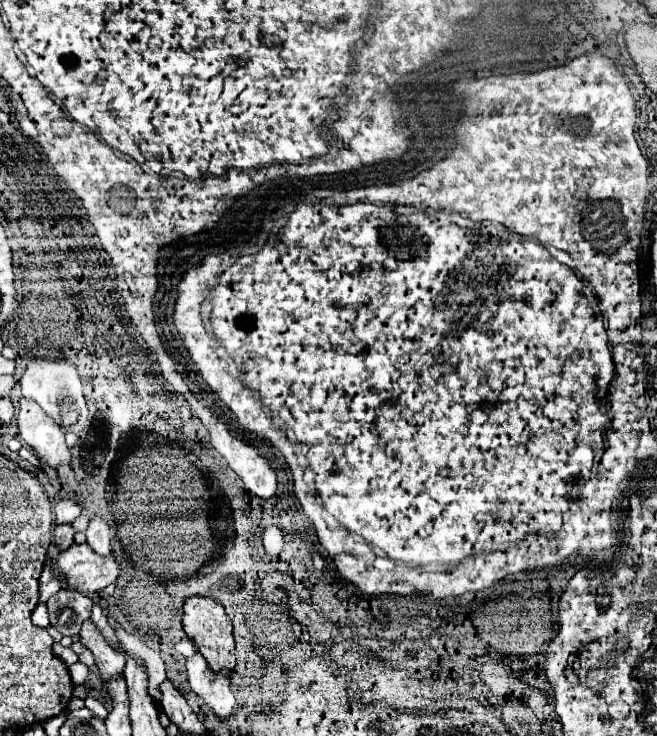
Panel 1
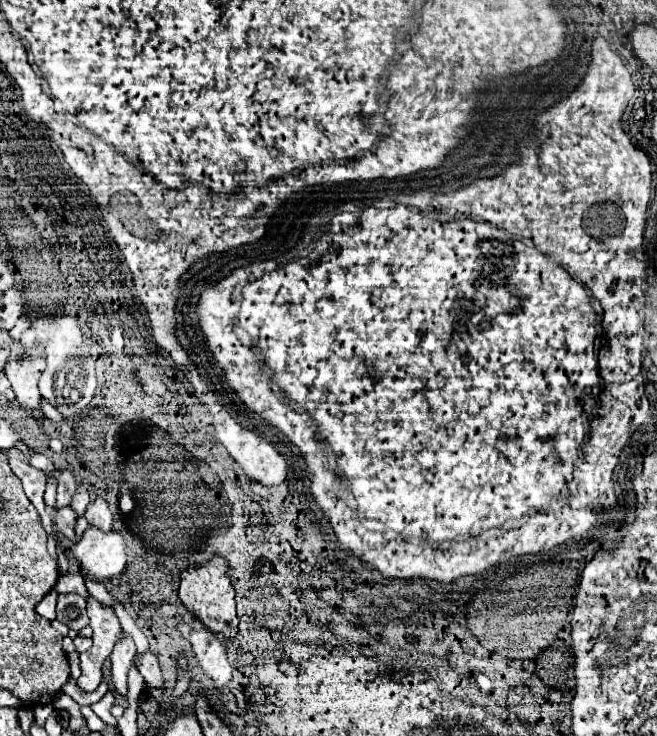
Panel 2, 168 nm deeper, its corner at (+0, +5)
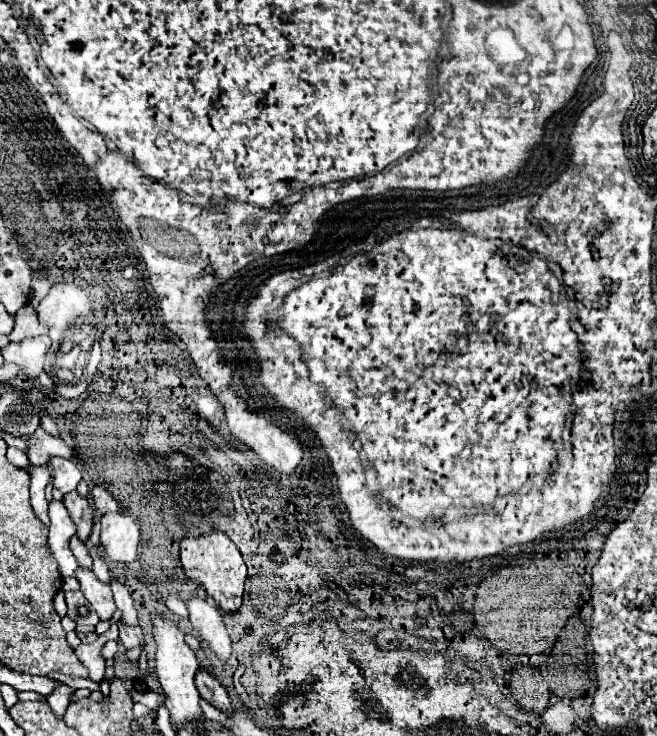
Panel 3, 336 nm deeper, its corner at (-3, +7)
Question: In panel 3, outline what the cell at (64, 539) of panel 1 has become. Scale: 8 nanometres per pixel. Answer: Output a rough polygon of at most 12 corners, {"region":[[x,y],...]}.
{"region":[[78,492],[64,496],[78,538],[92,534],[96,510]]}

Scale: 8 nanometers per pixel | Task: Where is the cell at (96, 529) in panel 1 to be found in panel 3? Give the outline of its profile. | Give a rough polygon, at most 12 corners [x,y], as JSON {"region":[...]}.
{"region":[[102,484],[92,488],[98,514],[120,510],[114,496]]}

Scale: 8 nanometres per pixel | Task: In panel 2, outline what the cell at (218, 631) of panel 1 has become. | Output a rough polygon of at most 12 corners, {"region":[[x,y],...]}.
{"region":[[227,562],[181,574],[179,600],[213,634],[237,634]]}

